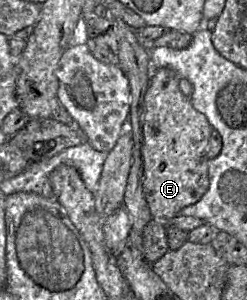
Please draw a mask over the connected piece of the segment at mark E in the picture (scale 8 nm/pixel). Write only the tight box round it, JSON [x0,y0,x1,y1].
[143,68,213,222]

